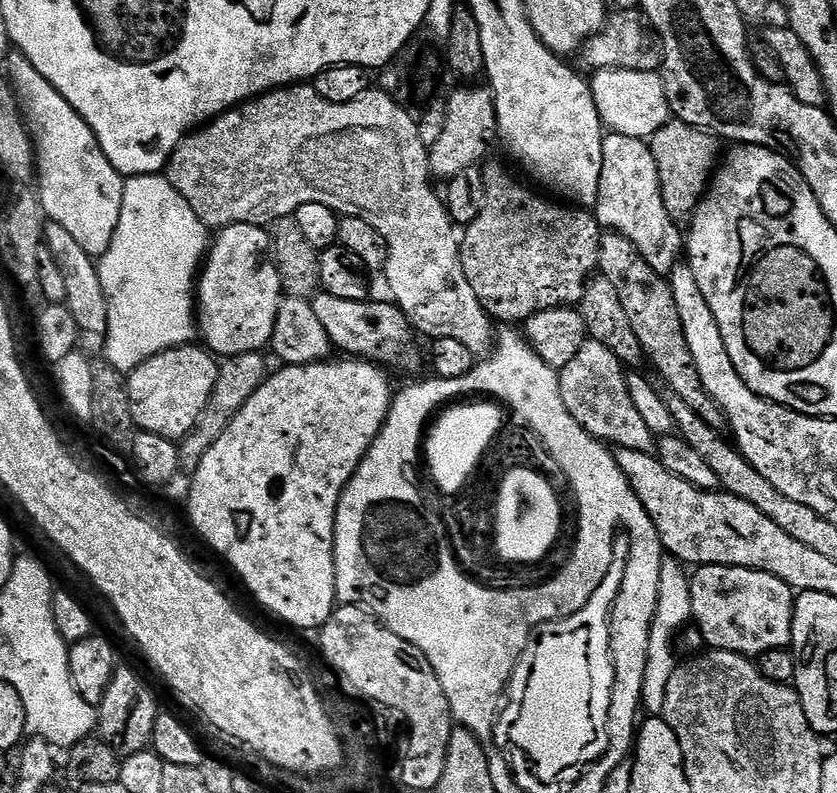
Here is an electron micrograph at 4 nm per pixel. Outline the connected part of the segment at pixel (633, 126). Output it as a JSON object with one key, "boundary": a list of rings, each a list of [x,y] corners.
{"boundary":[[[602,70],[591,77],[594,106],[598,106],[600,121],[609,133],[617,132],[630,138],[647,141],[670,119],[664,77],[659,71]]]}

